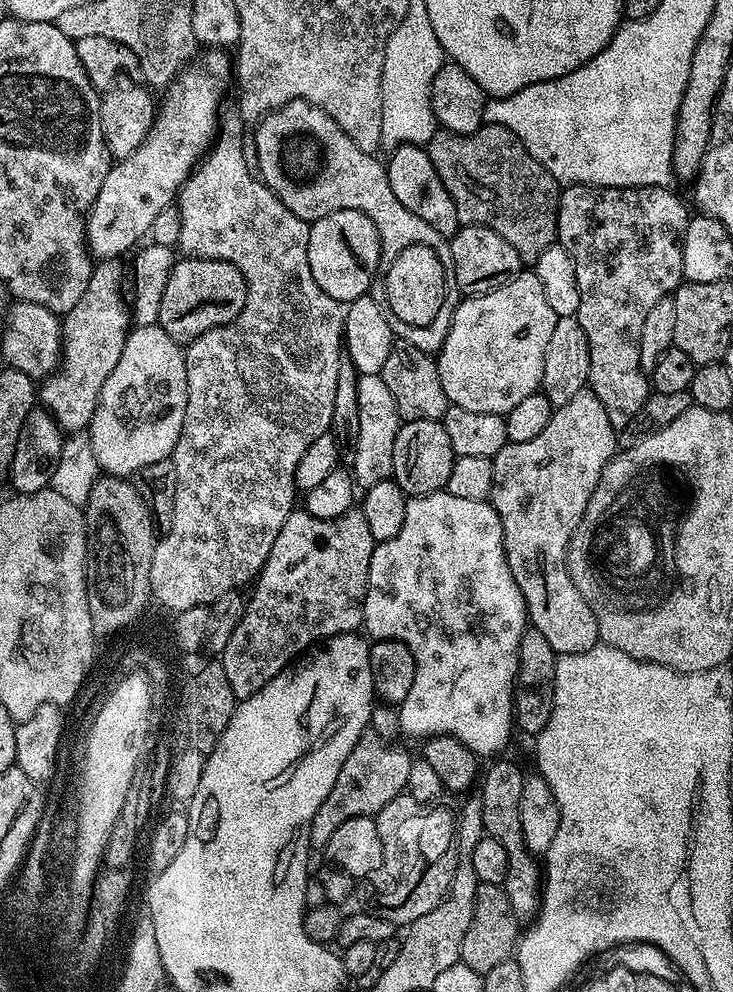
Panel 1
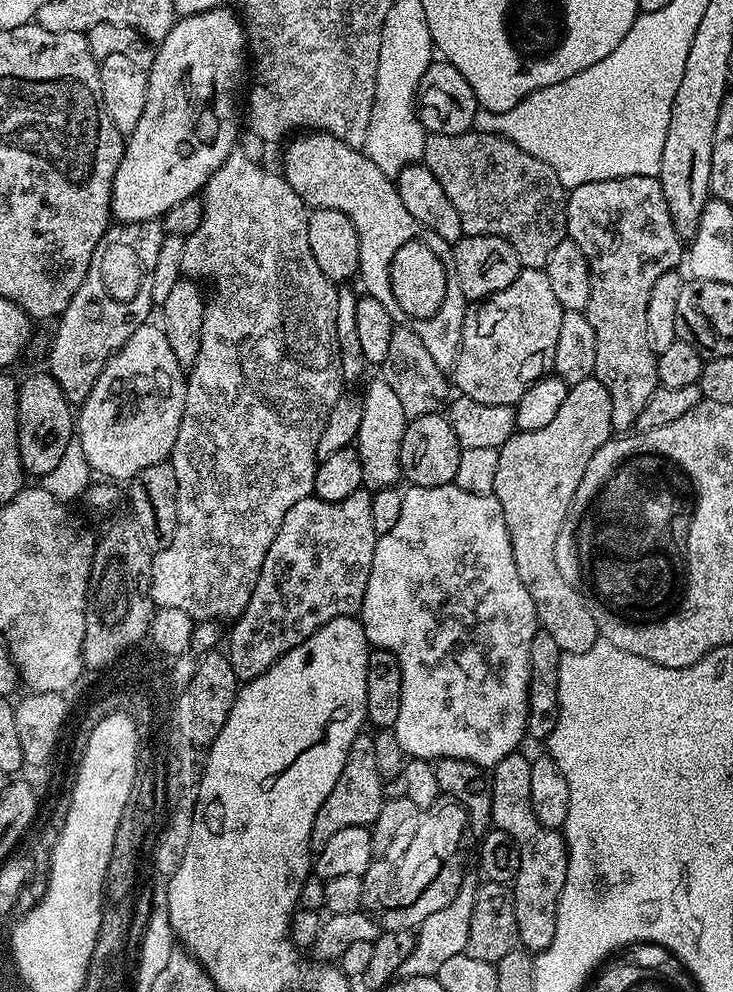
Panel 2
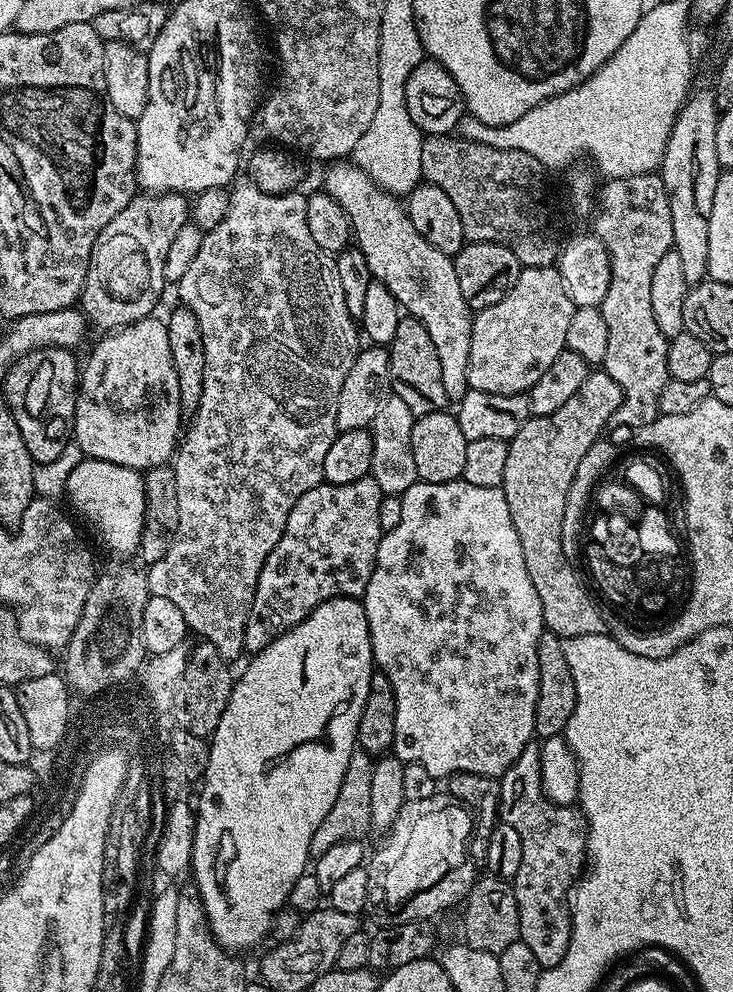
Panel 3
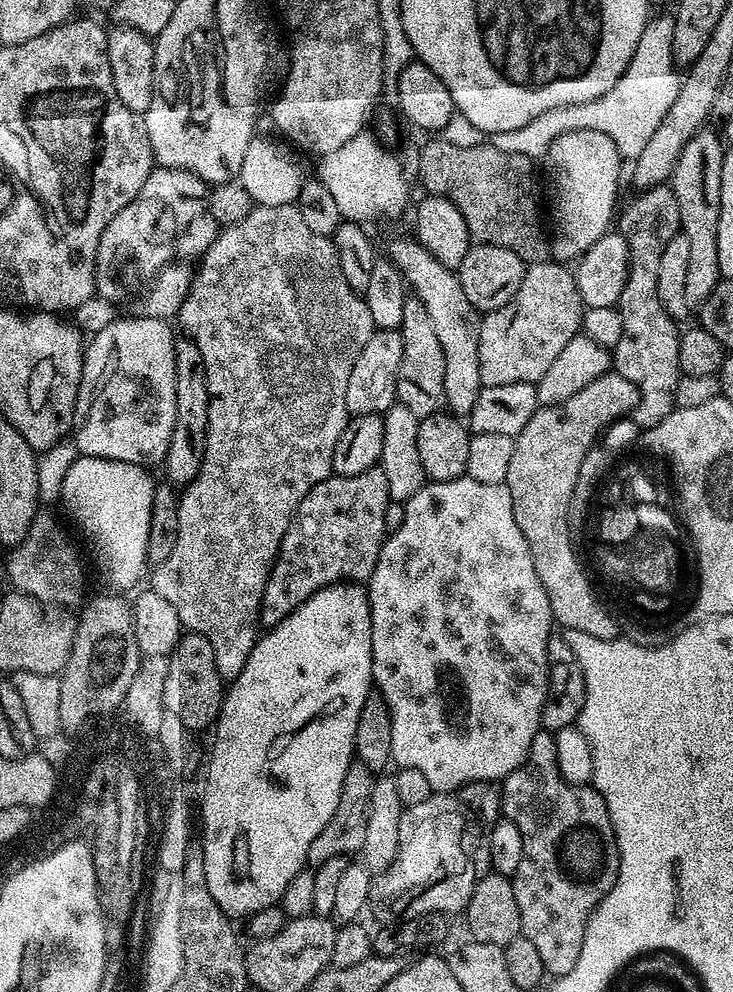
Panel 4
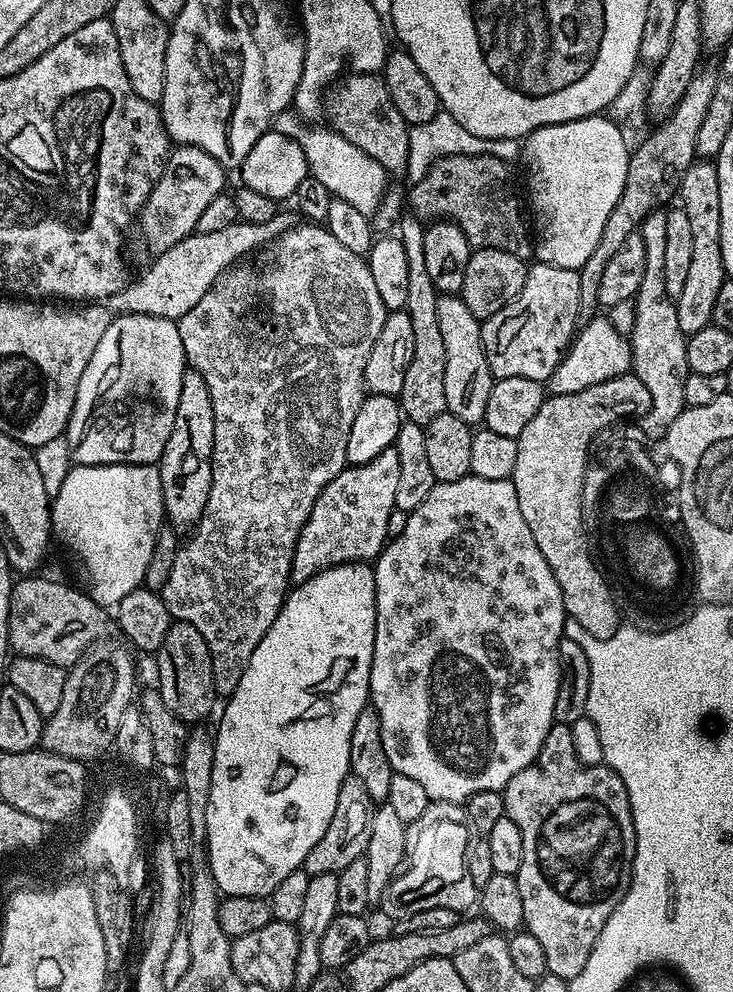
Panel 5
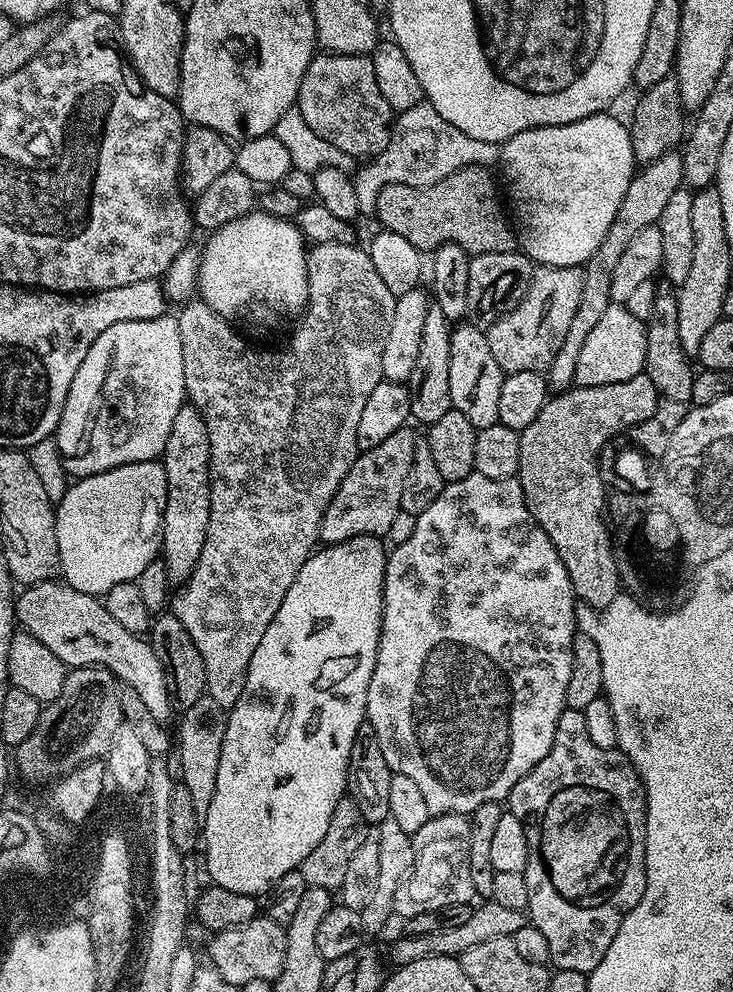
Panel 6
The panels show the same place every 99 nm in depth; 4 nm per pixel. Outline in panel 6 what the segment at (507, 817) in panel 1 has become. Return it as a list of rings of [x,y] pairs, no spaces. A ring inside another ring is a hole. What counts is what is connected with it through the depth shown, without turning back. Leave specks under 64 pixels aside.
[[[565,708],[554,730],[552,748],[513,786],[506,808],[527,822],[526,916],[550,945],[551,967],[592,972],[606,958],[614,934],[626,914],[635,912],[646,890],[646,798],[638,770],[619,748],[594,746],[586,734],[584,713]]]

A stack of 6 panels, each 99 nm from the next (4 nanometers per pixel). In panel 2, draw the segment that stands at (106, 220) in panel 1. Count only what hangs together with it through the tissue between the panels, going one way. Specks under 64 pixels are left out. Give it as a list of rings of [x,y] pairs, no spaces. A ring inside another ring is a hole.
[[[221,6],[202,14],[179,17],[170,34],[159,41],[152,66],[147,69],[146,110],[142,110],[138,126],[127,133],[122,162],[114,174],[112,214],[119,223],[160,220],[170,206],[178,206],[178,202],[197,195],[214,170],[237,147],[236,135],[240,124],[242,128],[242,120],[236,117],[236,99],[239,96],[241,99],[240,83],[246,80],[246,33],[241,17],[229,8]]]

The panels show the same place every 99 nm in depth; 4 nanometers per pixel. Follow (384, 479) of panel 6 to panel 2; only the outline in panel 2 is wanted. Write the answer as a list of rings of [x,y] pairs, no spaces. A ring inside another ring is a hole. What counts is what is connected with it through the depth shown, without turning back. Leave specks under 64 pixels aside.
[[[362,486],[338,502],[326,502],[313,494],[290,506],[286,518],[282,518],[278,538],[274,538],[270,550],[266,550],[266,562],[262,562],[254,594],[250,594],[246,610],[231,625],[232,637],[228,640],[226,655],[234,666],[237,681],[258,678],[258,674],[278,662],[282,654],[294,650],[294,646],[310,638],[310,634],[326,622],[359,613],[366,594],[366,582],[370,582],[370,566],[374,562],[374,546],[378,539],[374,530],[374,513],[370,510],[371,501],[372,492]]]

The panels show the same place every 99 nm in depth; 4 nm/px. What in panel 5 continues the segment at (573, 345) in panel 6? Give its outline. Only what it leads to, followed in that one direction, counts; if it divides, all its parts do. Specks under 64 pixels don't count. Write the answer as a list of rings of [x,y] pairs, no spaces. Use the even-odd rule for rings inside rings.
[[[701,67],[694,74],[694,78],[690,78],[690,86],[686,94],[682,94],[682,102],[678,102],[675,110],[637,148],[635,145],[631,149],[626,170],[626,186],[622,186],[622,198],[618,198],[618,206],[610,210],[610,218],[606,218],[606,226],[602,229],[602,238],[598,238],[598,246],[594,246],[594,254],[590,254],[590,258],[586,258],[586,262],[578,270],[581,321],[591,320],[600,308],[598,286],[602,282],[602,270],[606,270],[606,262],[610,262],[610,258],[622,247],[622,242],[630,238],[630,234],[640,231],[640,224],[651,212],[663,209],[677,199],[682,178],[686,178],[686,170],[690,170],[698,156],[695,143],[709,103],[714,99],[715,82],[716,68]]]

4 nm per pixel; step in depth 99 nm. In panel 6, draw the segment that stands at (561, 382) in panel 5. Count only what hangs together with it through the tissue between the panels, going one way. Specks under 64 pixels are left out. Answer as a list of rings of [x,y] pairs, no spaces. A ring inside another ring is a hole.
[[[623,304],[606,306],[602,319],[590,330],[585,344],[582,346],[578,366],[574,369],[574,385],[577,388],[586,386],[610,386],[610,382],[626,382],[626,378],[634,378],[644,372],[646,362],[646,334],[648,329],[645,321],[639,320]]]

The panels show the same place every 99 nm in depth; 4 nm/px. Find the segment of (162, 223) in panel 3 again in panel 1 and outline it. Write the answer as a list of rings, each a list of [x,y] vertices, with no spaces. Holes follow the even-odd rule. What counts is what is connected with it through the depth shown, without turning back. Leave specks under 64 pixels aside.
[[[119,259],[99,261],[92,269],[86,294],[78,298],[78,306],[62,316],[64,347],[60,366],[43,381],[38,400],[64,434],[87,429],[94,418],[102,386],[106,386],[106,378],[110,378],[114,366],[118,366],[118,358],[122,358],[122,346],[130,331],[130,312],[120,305],[120,283],[124,280],[120,263]]]

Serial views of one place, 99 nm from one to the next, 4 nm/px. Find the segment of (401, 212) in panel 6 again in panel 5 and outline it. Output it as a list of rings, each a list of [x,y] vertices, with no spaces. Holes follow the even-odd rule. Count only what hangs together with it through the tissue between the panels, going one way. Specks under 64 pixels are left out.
[[[458,154],[445,156],[437,160],[436,165],[411,185],[412,193],[408,200],[412,203],[411,211],[425,222],[435,222],[439,219],[454,220],[456,225],[466,234],[473,249],[493,248],[515,252],[519,260],[528,262],[534,256],[534,236],[524,225],[524,216],[520,213],[520,200],[516,197],[516,188],[512,185],[512,176],[508,173],[509,161],[499,160],[486,154]]]

